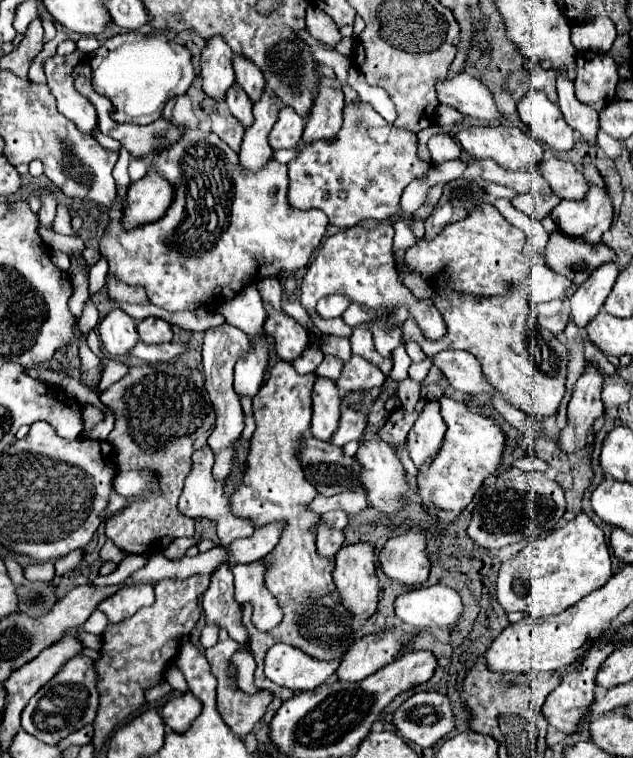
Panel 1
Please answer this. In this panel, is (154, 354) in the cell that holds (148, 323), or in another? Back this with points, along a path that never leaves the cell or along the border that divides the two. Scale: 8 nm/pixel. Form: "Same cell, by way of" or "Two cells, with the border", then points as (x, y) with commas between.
Two cells, with the border (139, 339), (142, 339), (146, 344), (151, 345), (174, 342)

